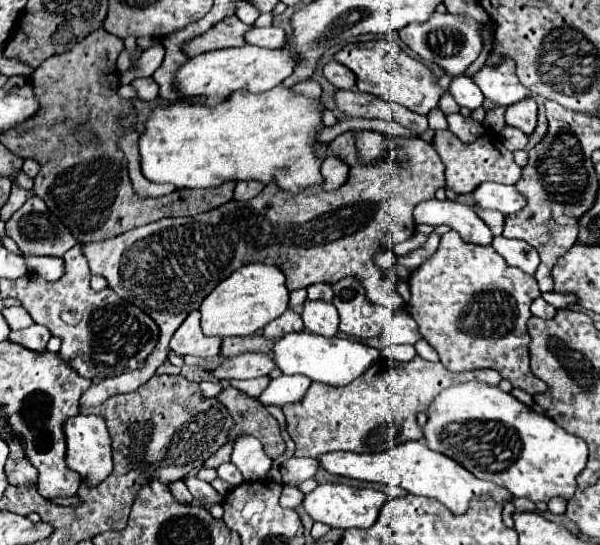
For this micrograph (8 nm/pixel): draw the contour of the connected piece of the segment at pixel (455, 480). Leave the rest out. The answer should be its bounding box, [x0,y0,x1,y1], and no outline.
[319,440,513,514]

